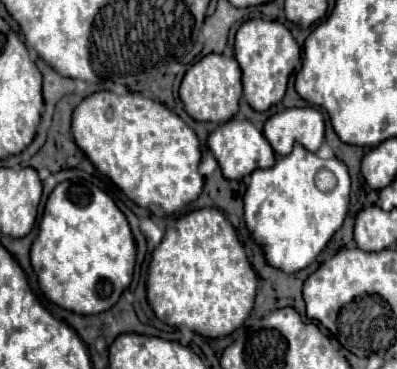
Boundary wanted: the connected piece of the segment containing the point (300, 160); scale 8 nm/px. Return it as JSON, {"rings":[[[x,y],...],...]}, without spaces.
{"rings":[[[295,144],[289,156],[277,158],[275,166],[253,172],[243,204],[247,230],[263,248],[265,262],[287,274],[307,268],[341,228],[349,210],[349,188],[349,172],[341,160],[323,160],[301,144]]]}

